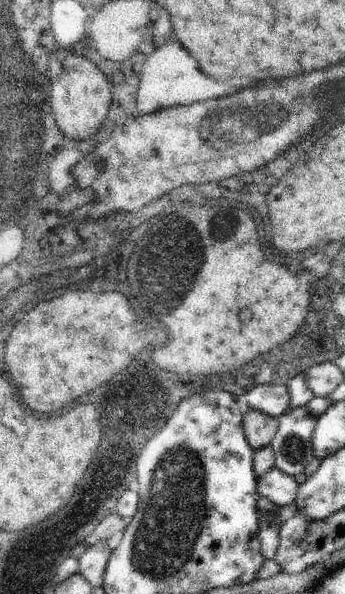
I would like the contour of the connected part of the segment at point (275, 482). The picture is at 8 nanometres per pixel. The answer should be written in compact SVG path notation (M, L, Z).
M276 466L258 482L258 496L260 494L268 496L280 508L292 504L296 498L296 492L298 492L298 484L294 482L294 478L284 474Z

